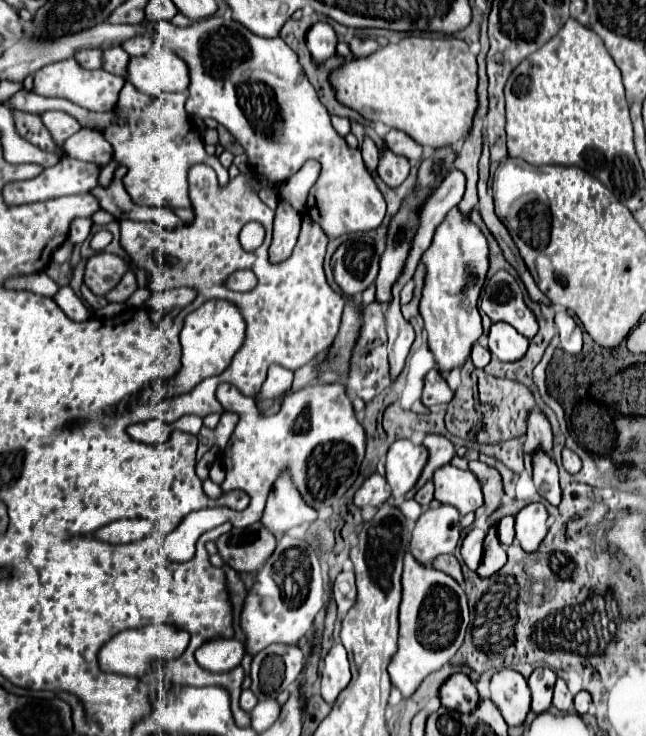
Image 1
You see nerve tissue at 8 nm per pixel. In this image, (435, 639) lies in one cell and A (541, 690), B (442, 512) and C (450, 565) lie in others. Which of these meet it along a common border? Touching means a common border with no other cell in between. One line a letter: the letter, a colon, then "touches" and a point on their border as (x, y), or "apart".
A: apart
B: touches (418, 560)
C: touches (448, 575)

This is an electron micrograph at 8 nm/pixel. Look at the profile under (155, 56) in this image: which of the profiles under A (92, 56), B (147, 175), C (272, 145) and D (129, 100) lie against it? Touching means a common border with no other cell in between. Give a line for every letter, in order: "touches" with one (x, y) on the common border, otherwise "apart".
A: apart
B: touches (170, 92)
C: touches (184, 61)
D: touches (137, 88)

